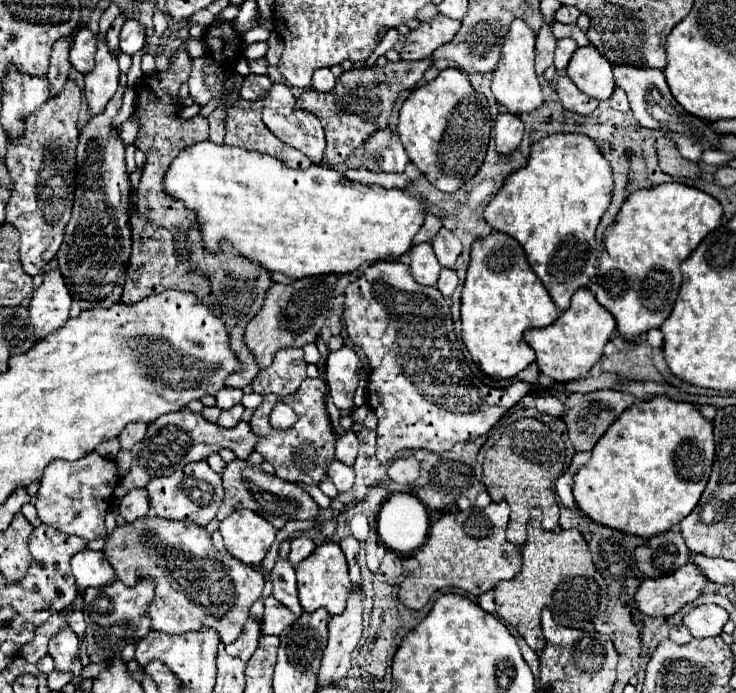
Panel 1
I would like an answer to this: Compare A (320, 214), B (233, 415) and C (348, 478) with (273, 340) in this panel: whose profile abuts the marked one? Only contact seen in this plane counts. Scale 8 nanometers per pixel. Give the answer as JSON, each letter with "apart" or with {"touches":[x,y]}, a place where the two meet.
{"A":{"touches":[318,275]},"B":"apart","C":"apart"}

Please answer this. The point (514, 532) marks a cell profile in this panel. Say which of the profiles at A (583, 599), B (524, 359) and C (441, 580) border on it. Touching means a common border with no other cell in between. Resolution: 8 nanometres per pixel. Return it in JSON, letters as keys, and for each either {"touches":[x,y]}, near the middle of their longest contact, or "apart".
{"A":{"touches":[541,523]},"B":"apart","C":{"touches":[508,522]}}

